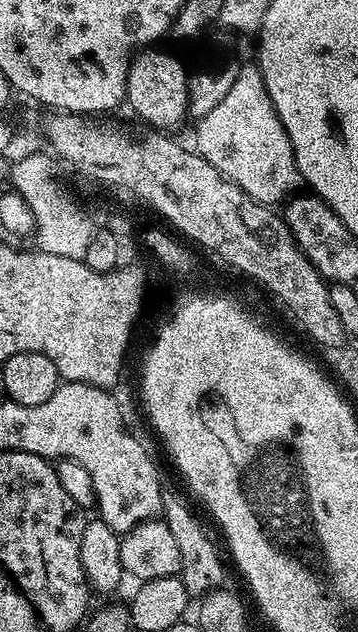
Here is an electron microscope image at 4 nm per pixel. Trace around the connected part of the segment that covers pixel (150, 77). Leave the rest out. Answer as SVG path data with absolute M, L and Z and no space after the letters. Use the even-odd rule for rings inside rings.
M145 48L135 55L128 64L128 79L126 80L127 105L132 105L132 110L144 122L152 125L156 132L172 132L183 118L189 117L188 113L188 75L189 71L168 50L156 50L160 48Z

